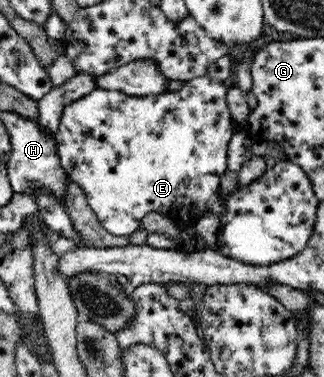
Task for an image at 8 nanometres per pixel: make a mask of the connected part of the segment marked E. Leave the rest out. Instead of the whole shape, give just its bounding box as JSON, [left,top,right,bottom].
[54,75,234,237]

